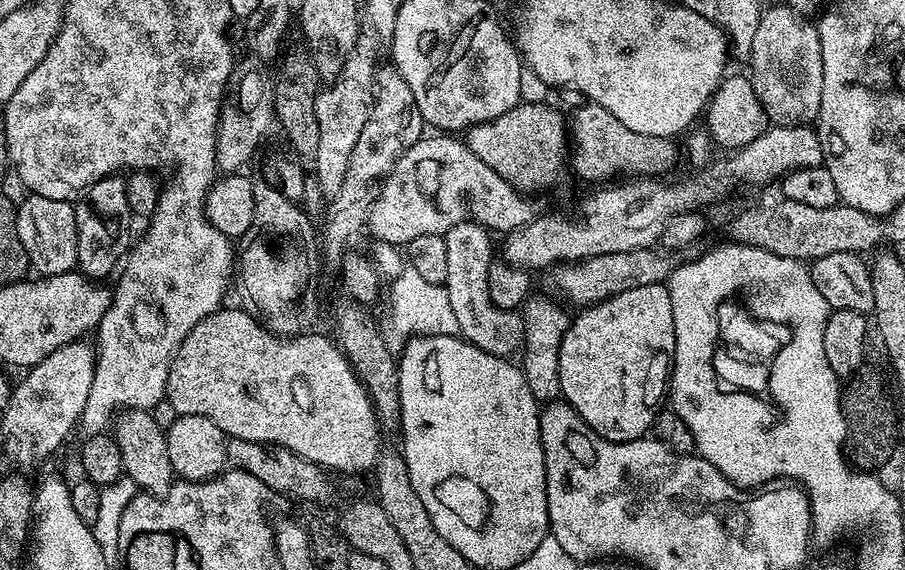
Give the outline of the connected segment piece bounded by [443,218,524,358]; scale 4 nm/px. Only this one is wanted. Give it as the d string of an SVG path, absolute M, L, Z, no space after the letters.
M471 218L462 219L443 235L446 242L446 282L443 284L463 339L484 352L512 358L524 347L524 318L519 311L499 308L490 302L488 275L494 259L492 237L487 228Z

